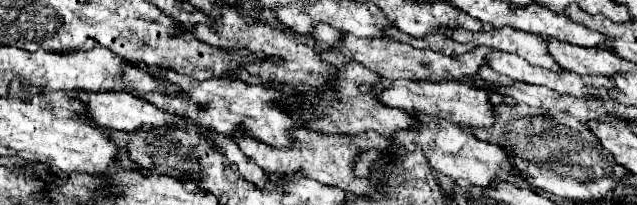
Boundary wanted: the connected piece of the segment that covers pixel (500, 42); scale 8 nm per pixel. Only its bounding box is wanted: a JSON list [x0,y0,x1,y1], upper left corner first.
[445,29,565,73]

